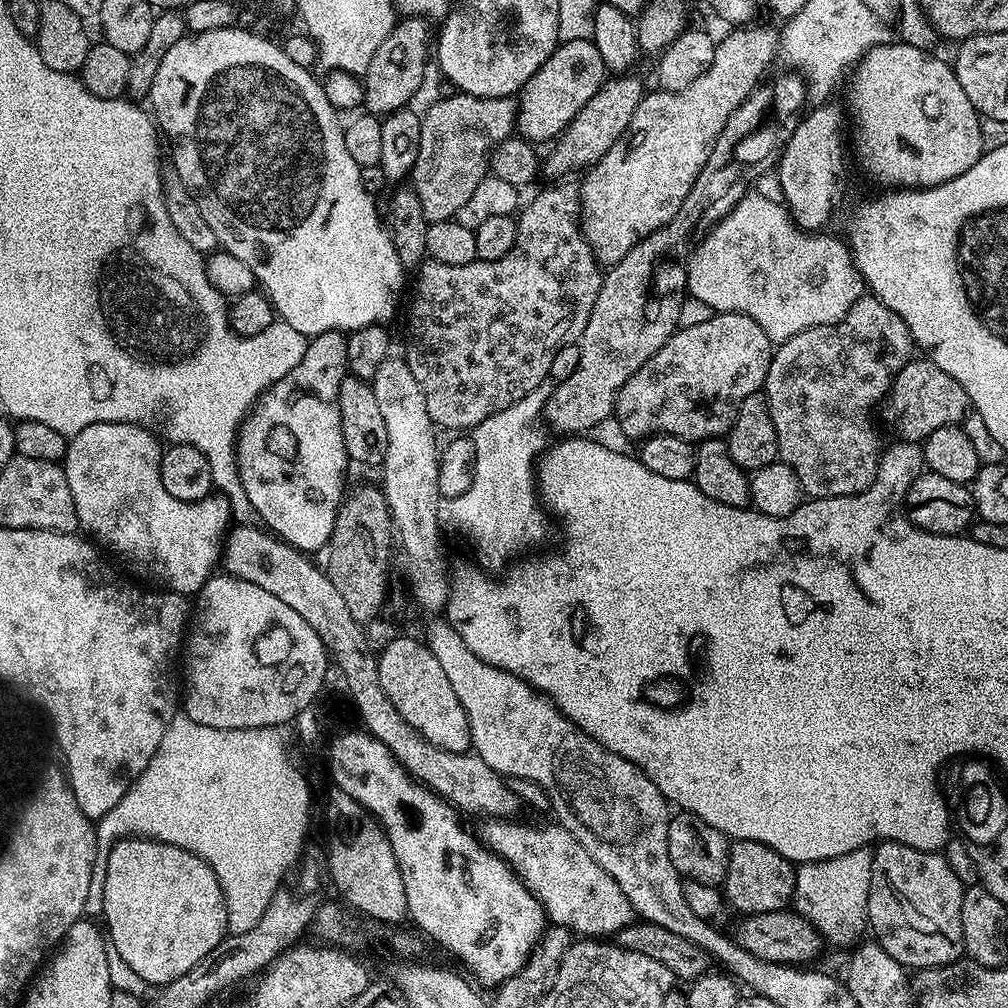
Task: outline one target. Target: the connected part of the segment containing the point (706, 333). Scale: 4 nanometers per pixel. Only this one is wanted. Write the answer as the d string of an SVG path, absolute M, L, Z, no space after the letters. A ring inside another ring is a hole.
M717 311L715 314L709 316L709 320L700 320L697 324L690 325L689 328L684 328L685 326L677 327L669 340L620 387L620 393L616 396L614 420L620 423L621 430L624 431L630 439L636 440L635 442L643 442L650 436L662 435L681 436L684 440L703 442L705 440L727 437L729 430L731 430L734 426L734 422L738 418L738 410L742 406L742 402L746 402L746 398L750 398L750 394L759 392L765 387L767 371L770 370L774 351L774 343L766 336L766 332L762 330L754 318L748 317L746 313Z

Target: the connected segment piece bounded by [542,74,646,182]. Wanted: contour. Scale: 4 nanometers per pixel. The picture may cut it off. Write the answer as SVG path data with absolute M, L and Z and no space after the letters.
M624 74L619 78L605 79L594 98L590 98L590 102L586 102L586 106L582 106L582 110L574 114L568 127L551 145L552 153L545 160L543 157L542 172L552 179L549 181L559 181L556 180L559 176L568 176L571 172L583 173L597 164L606 154L606 150L610 150L610 146L614 146L614 142L618 142L618 138L624 136L626 126L630 126L630 118L634 118L634 110L638 110L646 94L646 88L643 88L634 77L632 74Z

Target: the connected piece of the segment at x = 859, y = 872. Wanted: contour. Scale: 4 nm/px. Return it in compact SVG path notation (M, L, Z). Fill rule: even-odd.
M871 847L859 848L858 850L850 850L850 854L838 854L838 858L815 860L809 864L801 864L796 868L795 911L807 918L827 943L829 940L832 944L853 943L852 945L855 945L861 939L861 937L859 938L860 931L865 931L868 923L872 853Z

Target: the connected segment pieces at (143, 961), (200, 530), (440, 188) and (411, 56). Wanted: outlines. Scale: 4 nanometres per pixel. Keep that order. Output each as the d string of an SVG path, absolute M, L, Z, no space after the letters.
M129 838L118 840L111 845L108 856L108 869L104 872L104 920L106 925L106 936L110 941L111 947L120 955L120 960L137 976L140 980L145 980L148 984L163 986L182 978L190 970L194 970L206 957L213 955L225 943L224 936L229 935L228 915L226 914L226 902L222 894L222 886L212 867L202 858L190 854L190 850L179 848L173 844L163 844L160 840L145 840L143 838Z
M143 423L95 424L86 426L86 430L69 439L68 453L64 455L62 467L66 482L70 482L70 494L74 494L80 528L88 531L87 535L97 545L105 544L110 551L125 556L130 563L137 564L142 571L161 580L165 589L196 594L213 577L221 563L226 537L233 523L230 502L221 494L194 502L182 502L174 498L174 494L166 494L160 473L162 444L144 427Z
M462 91L452 95L456 96L444 96L441 100L434 101L428 109L423 110L420 117L421 145L410 175L410 186L418 194L418 202L422 202L422 214L426 214L429 224L453 219L458 210L466 206L470 194L474 194L474 189L478 187L478 182L482 182L482 178L489 175L490 149L509 139L516 128L518 104L515 99L506 96L482 98Z
M404 18L378 46L370 66L362 74L362 104L373 116L384 118L400 109L407 109L424 84L424 71L430 64L428 40L429 21L424 18Z

